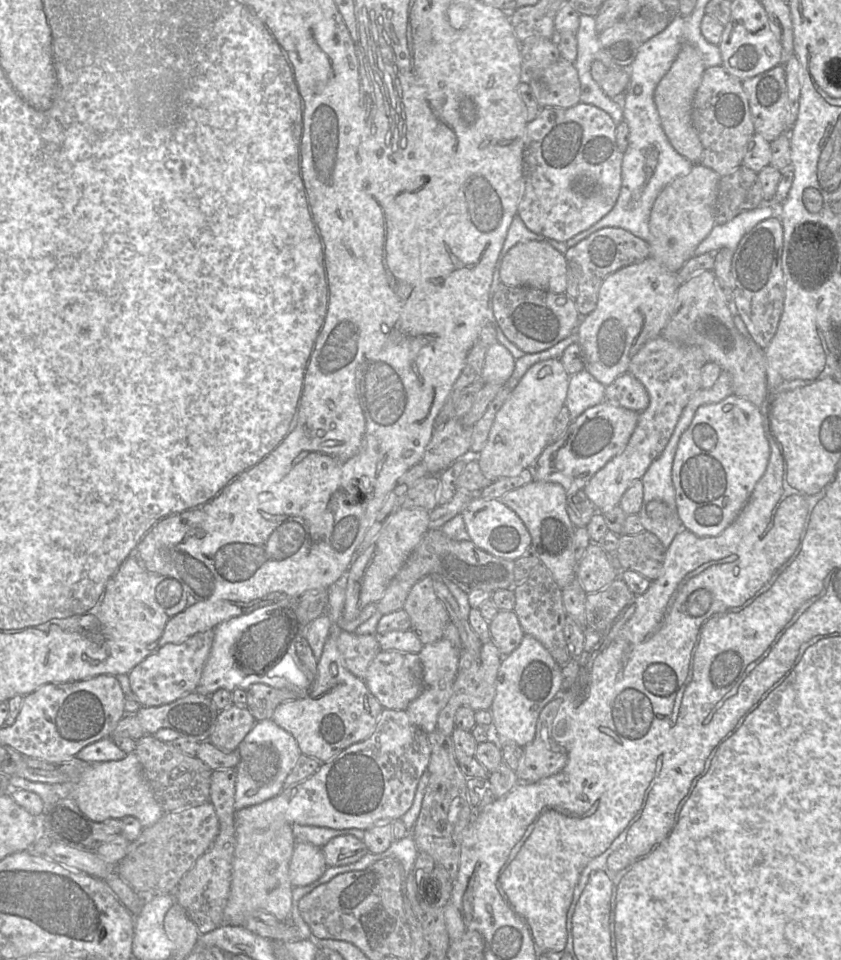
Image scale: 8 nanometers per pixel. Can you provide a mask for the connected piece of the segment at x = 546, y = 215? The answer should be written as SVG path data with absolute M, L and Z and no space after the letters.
M581 102L569 108L541 108L538 116L534 120L527 123L523 149L524 191L518 205L516 216L523 221L525 226L530 231L554 241L566 242L567 240L593 226L613 209L619 197L622 186L621 172L623 160L623 152L619 150L616 143L616 127L617 124L608 113L593 105L584 104Z

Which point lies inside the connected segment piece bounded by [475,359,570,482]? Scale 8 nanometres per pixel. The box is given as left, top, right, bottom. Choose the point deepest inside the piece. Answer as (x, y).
(522, 428)

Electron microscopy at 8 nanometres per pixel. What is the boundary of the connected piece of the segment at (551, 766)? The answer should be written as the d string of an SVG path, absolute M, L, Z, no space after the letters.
M542 738L523 747L523 757L520 760L515 773L520 782L538 782L559 773L567 763L566 748L559 747L555 742L543 742Z

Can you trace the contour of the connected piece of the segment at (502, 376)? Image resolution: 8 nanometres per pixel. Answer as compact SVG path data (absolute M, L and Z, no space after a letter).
M496 337L496 342L487 349L482 373L484 382L505 385L514 372L515 363L516 358Z

